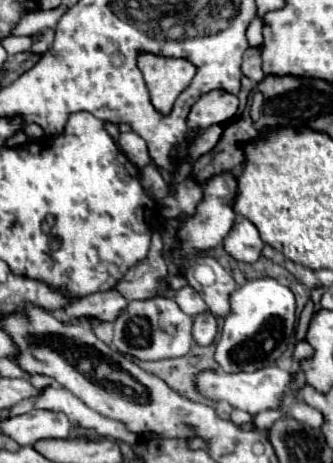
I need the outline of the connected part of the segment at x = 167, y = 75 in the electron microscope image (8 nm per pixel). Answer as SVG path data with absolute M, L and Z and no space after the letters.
M143 52L137 56L137 66L143 72L151 104L157 112L169 114L177 96L191 84L197 68L185 58L165 58Z

